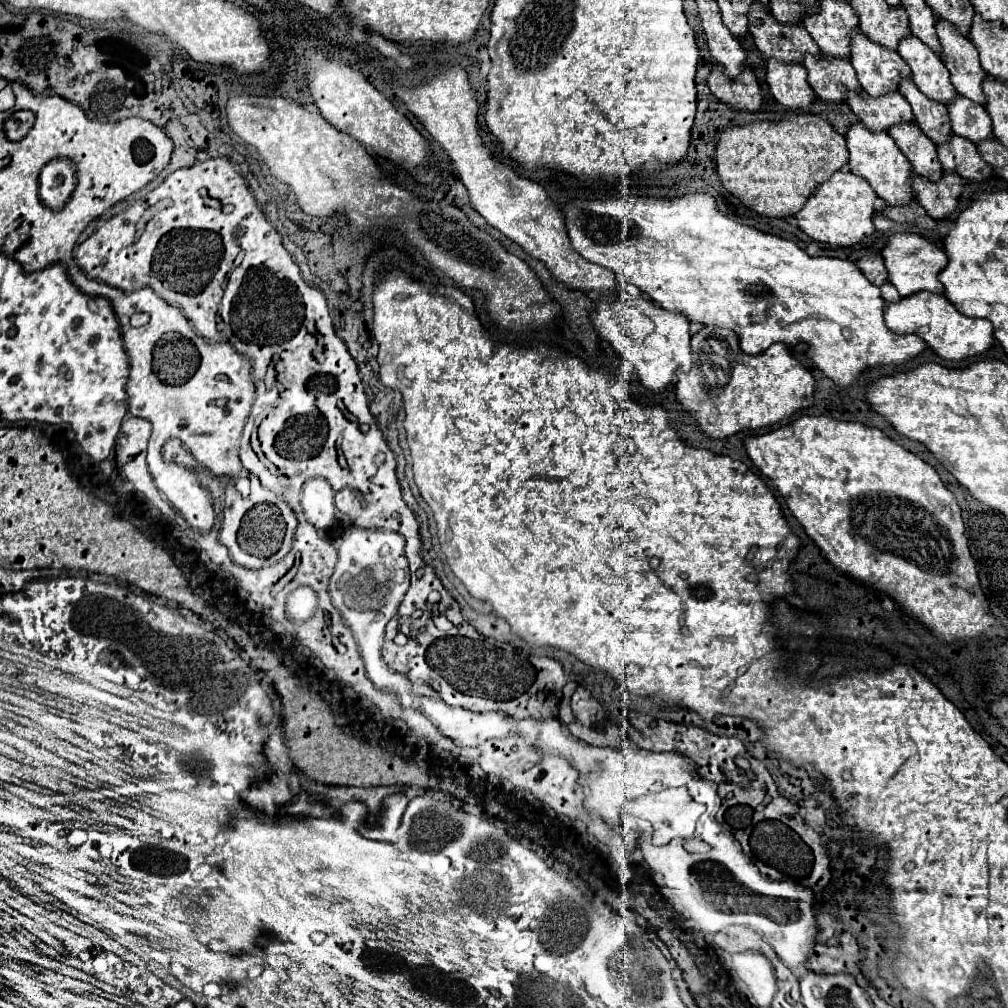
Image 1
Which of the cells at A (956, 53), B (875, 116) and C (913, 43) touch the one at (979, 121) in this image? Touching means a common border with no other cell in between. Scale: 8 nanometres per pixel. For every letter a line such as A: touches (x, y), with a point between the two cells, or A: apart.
A: touches (970, 98)
B: apart
C: touches (951, 99)

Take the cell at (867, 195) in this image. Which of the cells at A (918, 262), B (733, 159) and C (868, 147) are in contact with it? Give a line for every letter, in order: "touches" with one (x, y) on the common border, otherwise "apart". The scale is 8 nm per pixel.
A: apart
B: touches (814, 188)
C: touches (866, 181)

